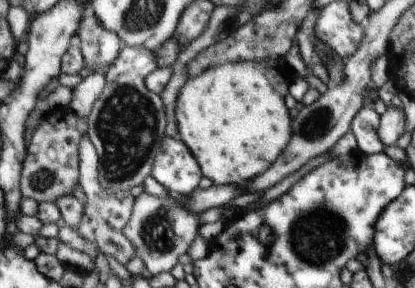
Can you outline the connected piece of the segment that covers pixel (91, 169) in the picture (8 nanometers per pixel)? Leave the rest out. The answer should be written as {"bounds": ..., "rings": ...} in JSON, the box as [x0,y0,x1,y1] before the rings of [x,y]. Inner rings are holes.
{"bounds":[76,133,134,264],"rings":[[[82,133],[80,146],[78,146],[78,184],[82,187],[87,201],[83,205],[83,213],[80,217],[80,224],[76,228],[79,235],[88,243],[96,248],[96,252],[100,252],[110,258],[114,258],[118,264],[126,264],[134,258],[134,247],[130,241],[124,237],[122,232],[123,226],[128,222],[132,210],[132,200],[129,194],[121,197],[112,197],[100,188],[97,181],[97,154],[94,146],[89,141],[89,136]]]}

